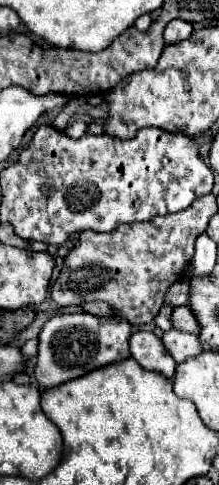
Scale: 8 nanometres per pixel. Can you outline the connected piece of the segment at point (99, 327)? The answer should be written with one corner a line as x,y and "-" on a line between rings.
87,312
79,314
61,314
45,322
39,332
39,350
35,364
35,378
43,390
65,384
79,376
85,376
97,368
127,360
129,354
129,336
131,324
123,318
109,316
99,318

